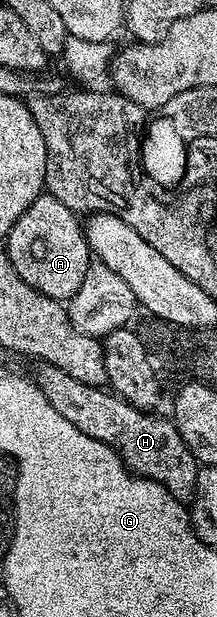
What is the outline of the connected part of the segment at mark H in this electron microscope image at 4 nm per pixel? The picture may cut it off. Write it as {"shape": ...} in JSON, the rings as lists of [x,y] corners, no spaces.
{"shape":[[[41,361],[36,364],[36,367],[35,382],[37,387],[43,393],[43,397],[47,397],[47,401],[51,401],[51,405],[55,405],[55,409],[59,409],[59,417],[67,417],[67,421],[71,421],[71,425],[75,425],[75,429],[79,429],[83,433],[87,433],[89,437],[95,437],[112,447],[120,455],[121,462],[133,474],[163,485],[176,499],[185,501],[192,496],[197,489],[199,464],[191,453],[191,449],[187,449],[183,437],[179,437],[177,426],[173,422],[168,418],[160,419],[160,414],[135,409],[126,399],[105,387],[92,387],[83,381],[75,381],[75,377],[71,377],[71,373],[63,373],[63,369],[59,369],[55,365]]]}

